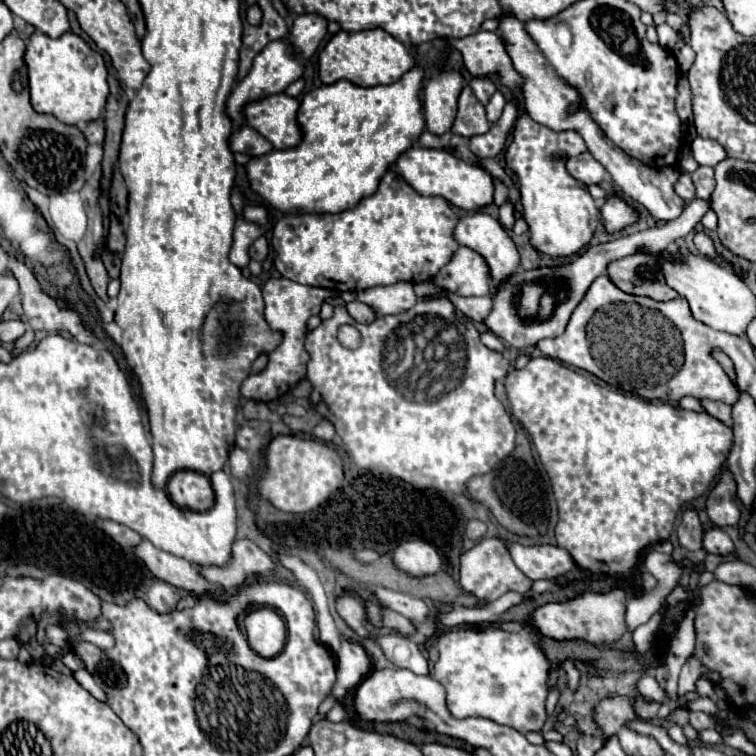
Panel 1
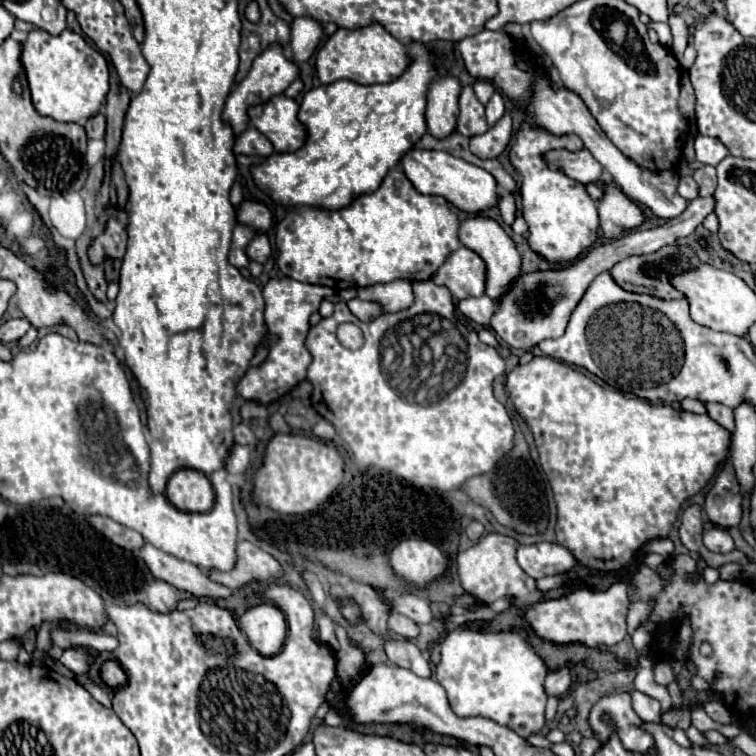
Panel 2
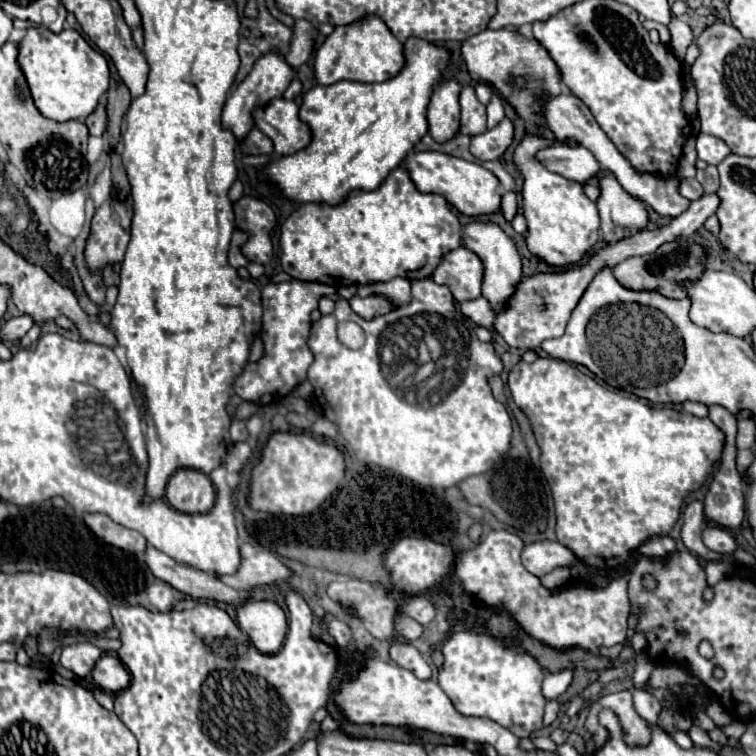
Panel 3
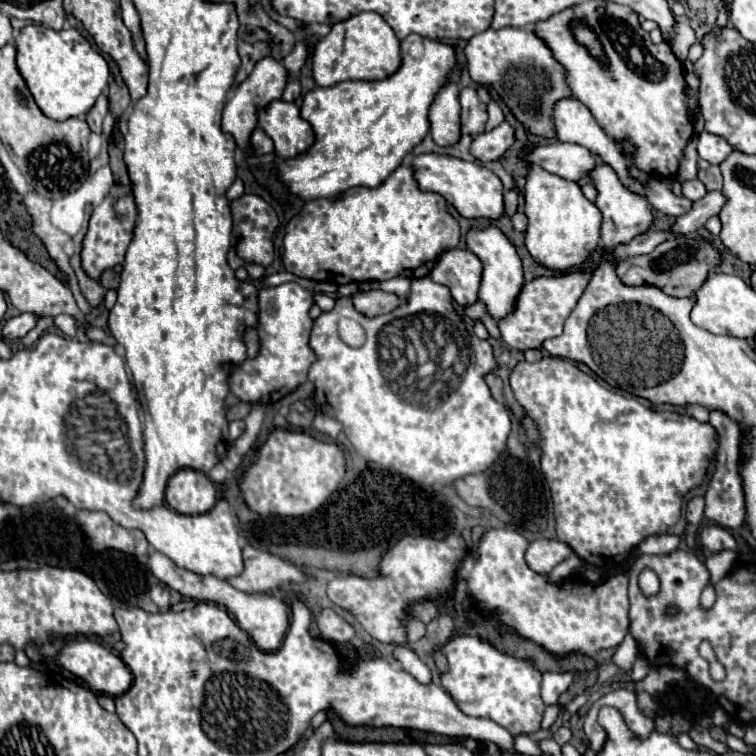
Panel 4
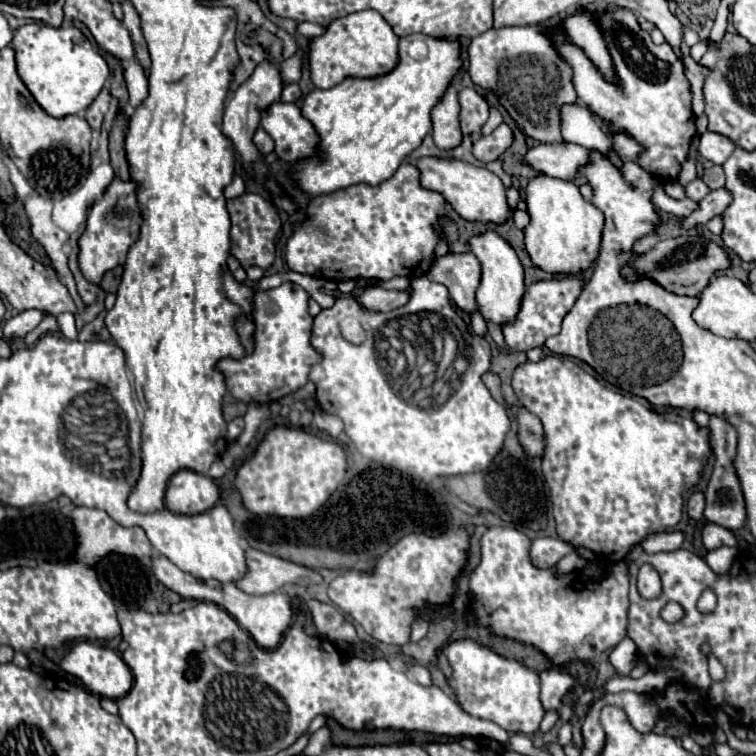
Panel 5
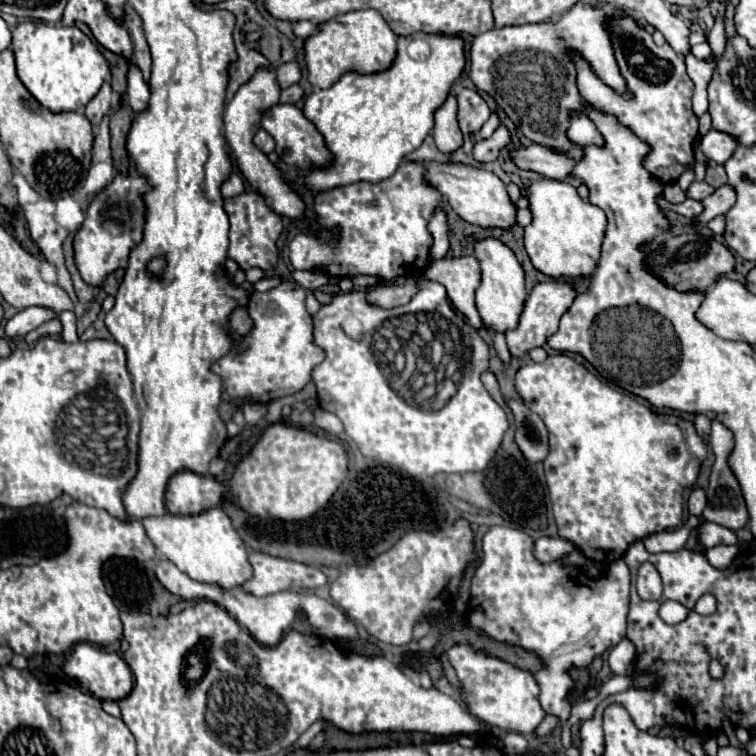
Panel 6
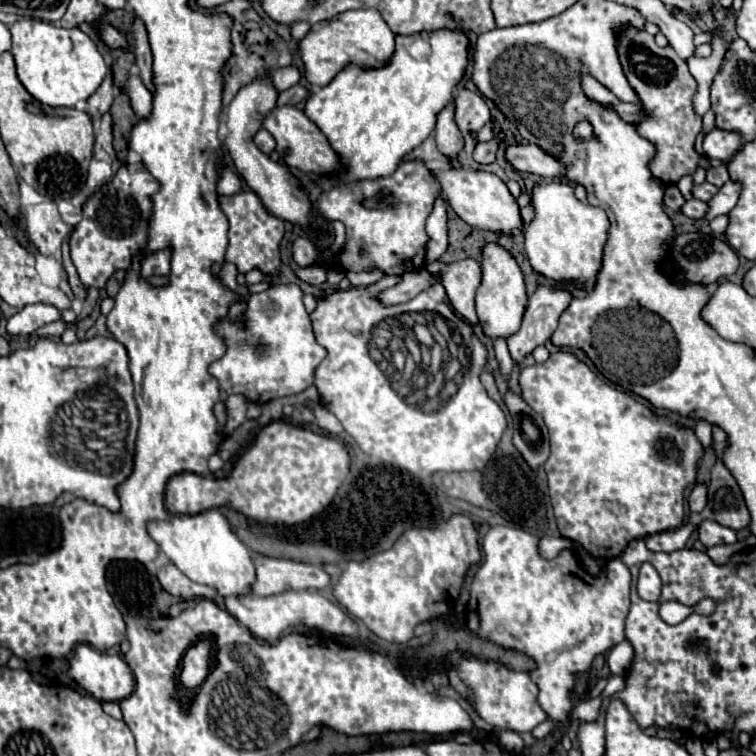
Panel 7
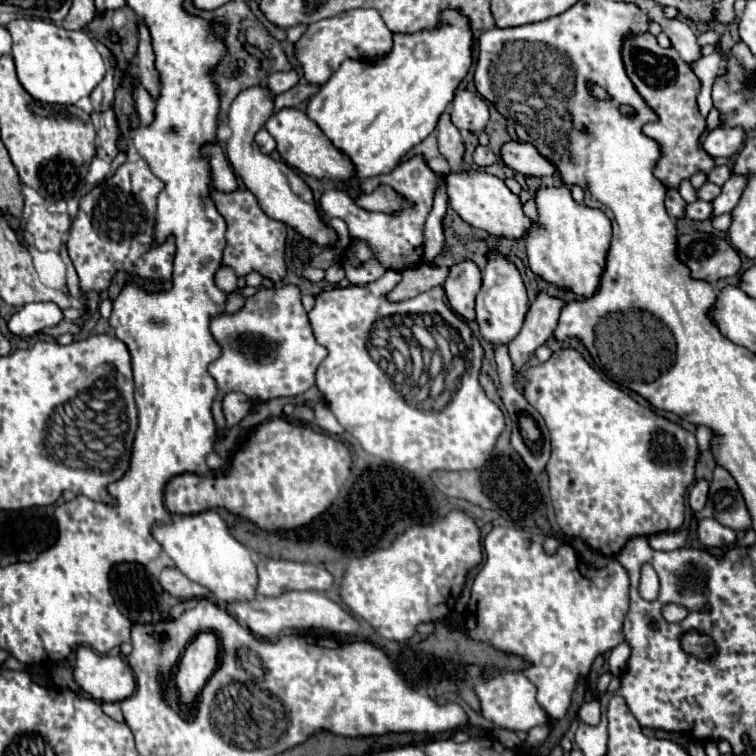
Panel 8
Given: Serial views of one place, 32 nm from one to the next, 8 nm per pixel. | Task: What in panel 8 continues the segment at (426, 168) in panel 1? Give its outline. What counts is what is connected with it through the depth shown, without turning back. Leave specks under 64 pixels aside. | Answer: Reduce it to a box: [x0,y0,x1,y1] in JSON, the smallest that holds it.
[446,170,532,240]

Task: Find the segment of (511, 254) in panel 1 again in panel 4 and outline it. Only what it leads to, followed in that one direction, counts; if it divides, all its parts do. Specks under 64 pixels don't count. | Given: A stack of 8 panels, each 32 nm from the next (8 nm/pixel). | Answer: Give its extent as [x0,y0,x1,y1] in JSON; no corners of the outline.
[466,226,524,322]

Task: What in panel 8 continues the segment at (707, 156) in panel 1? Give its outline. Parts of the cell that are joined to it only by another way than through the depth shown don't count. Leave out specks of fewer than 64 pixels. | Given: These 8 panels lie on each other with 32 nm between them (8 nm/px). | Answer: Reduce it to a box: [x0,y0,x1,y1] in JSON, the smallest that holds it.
[702,126,746,158]

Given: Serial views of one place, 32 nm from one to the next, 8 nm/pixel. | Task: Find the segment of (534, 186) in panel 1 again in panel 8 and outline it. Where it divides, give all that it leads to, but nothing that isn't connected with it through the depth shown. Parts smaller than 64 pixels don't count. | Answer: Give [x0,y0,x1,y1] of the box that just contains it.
[526,186,612,298]

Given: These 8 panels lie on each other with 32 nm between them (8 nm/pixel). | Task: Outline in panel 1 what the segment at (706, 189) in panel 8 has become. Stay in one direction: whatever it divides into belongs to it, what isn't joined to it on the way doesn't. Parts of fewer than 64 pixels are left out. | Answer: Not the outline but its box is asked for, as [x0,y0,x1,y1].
[674,174,696,202]

